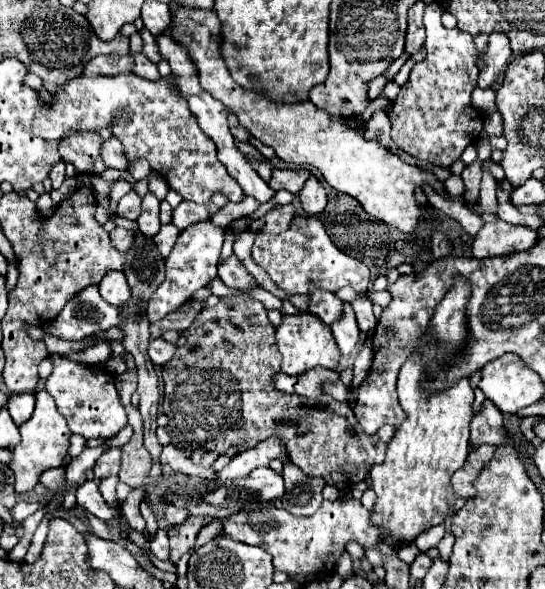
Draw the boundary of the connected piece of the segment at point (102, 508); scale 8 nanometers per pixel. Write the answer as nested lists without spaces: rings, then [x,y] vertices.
[[[85,481],[85,483],[77,489],[77,503],[79,503],[83,509],[91,511],[95,517],[103,519],[103,521],[107,522],[111,519],[117,519],[117,521],[121,522],[122,520],[123,515],[119,513],[119,509],[113,511],[113,509],[105,503],[105,499],[101,497],[95,481]]]

